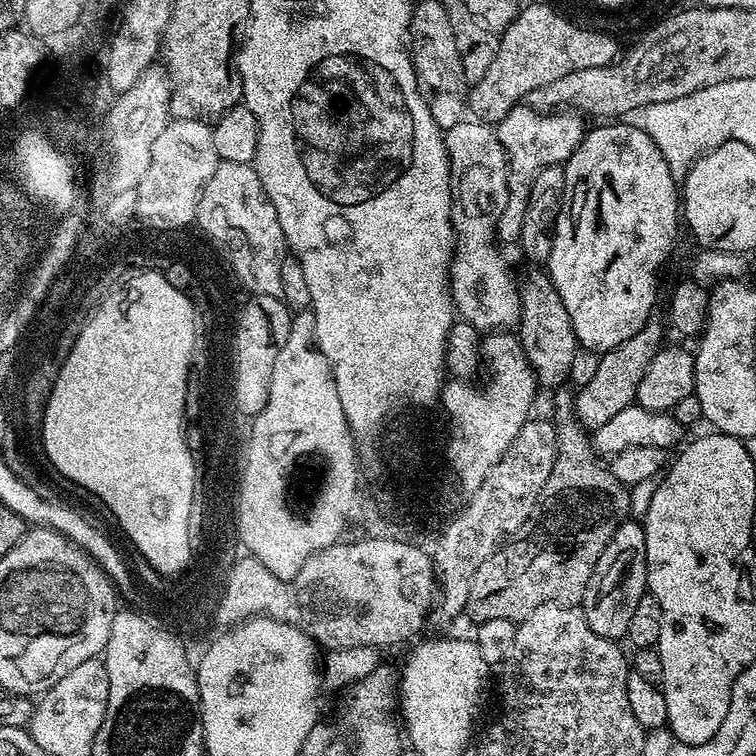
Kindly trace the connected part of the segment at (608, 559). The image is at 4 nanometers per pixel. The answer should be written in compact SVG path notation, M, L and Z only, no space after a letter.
M629 518L614 530L606 550L602 550L602 558L598 558L594 566L594 574L590 574L582 601L582 611L590 630L607 640L623 641L630 630L630 617L646 594L647 587L644 526L639 519Z

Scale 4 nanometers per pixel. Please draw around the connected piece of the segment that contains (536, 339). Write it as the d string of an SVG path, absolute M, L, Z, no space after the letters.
M547 271L532 272L518 284L520 292L520 323L518 339L522 350L536 376L536 383L541 389L559 389L569 383L571 366L578 351L574 326L570 326L570 314L562 306L562 300L554 290Z

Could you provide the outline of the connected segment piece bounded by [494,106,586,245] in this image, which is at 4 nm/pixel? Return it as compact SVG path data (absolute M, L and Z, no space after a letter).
M517 106L495 125L498 142L508 156L508 201L500 215L498 236L501 241L515 245L520 239L522 218L526 214L526 202L534 178L546 166L565 165L570 154L580 145L586 135L585 121L576 114L541 114L531 106Z

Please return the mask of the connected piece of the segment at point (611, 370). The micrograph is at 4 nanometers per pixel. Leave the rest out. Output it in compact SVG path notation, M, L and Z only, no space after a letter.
M656 318L649 319L638 330L638 334L599 357L593 378L575 393L576 419L582 428L590 432L596 431L614 418L614 415L635 403L638 385L650 362L654 360L654 354L662 347L662 330L664 331L663 325L660 326Z

